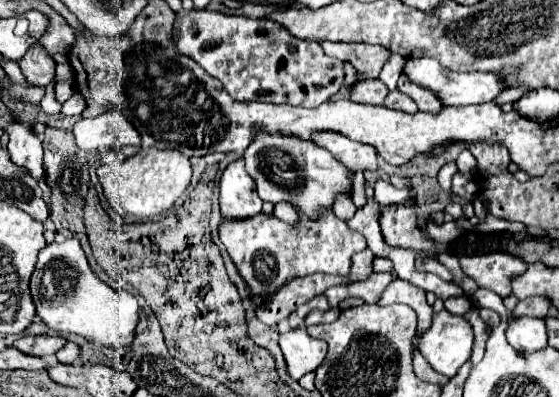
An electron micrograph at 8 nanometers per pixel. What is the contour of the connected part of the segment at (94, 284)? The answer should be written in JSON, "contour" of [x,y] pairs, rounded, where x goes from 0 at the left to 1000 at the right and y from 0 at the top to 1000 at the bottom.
{"contour":[[[136,599],[93,610],[72,630],[64,680],[54,710],[68,796],[107,841],[143,841],[161,866],[200,872],[222,887],[240,846],[247,811],[247,761],[236,741],[190,720],[157,665],[157,650]]]}

